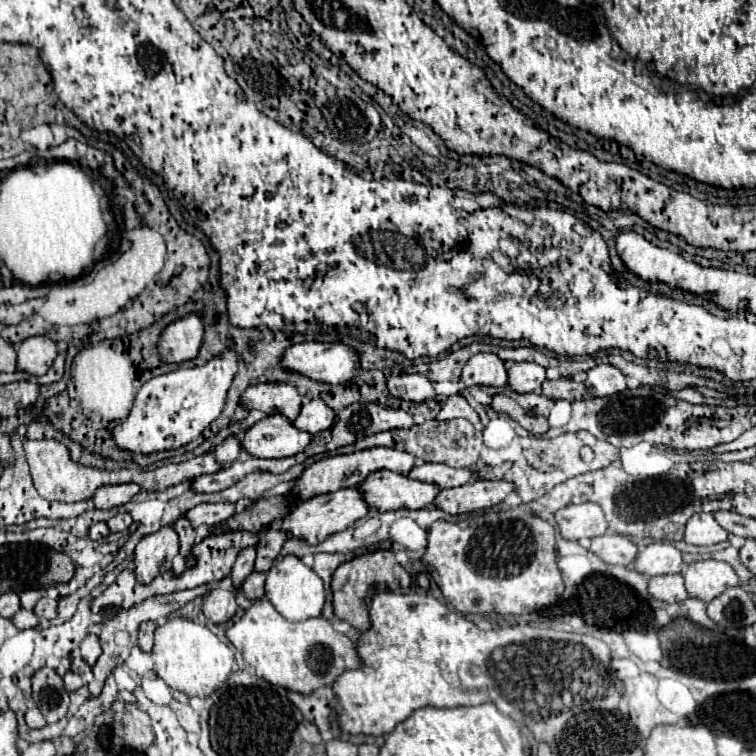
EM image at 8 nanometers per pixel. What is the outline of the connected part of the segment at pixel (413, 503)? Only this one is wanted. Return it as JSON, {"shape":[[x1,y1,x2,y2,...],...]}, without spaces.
{"shape":[[386,469,370,473,370,477,366,477,362,485,356,485,356,489,362,489,370,507,382,513,396,509,422,509,424,505,430,505,440,491,436,485,414,481]]}

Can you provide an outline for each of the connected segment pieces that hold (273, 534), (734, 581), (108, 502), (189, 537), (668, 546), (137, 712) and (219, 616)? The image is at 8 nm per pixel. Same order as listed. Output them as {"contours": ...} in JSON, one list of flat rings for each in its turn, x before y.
{"contours":[[[270,529,270,531,262,533,260,541,258,541,258,547,256,547,256,565,254,565,254,571,268,573,286,539,288,539,288,535,282,533,282,531,278,531,278,529]],[[696,561,688,565,684,573,684,583,690,597,710,603,724,589,738,585,738,575,724,561]],[[126,483,126,485,106,485,96,489,94,493,94,507,96,509,112,509,112,507,120,507,124,503,128,503,136,493,140,493,142,487,134,485,134,483]],[[180,517,176,521,176,533,180,537,180,555,186,561,186,567,196,565,196,557,192,555,192,545,194,545,194,529,186,517]],[[664,541,646,545,634,559,634,569,648,577,680,573,682,565,684,565,682,553,672,543,664,543]],[[118,699,112,703,106,717,110,717,114,733,118,735,118,741,122,741,122,745,130,745,130,749,134,751,146,751,154,743,150,717,146,717,146,713,142,713,142,709,138,709,136,705]],[[212,589,206,597,204,597,204,615,208,621,212,623,226,623,236,615,236,597,232,591,224,591,224,589]]]}

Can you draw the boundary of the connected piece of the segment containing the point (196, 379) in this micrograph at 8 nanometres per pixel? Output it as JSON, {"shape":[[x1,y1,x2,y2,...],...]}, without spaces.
{"shape":[[226,351,202,367,178,369,150,379,138,391,128,419,110,431,114,443,124,451,140,455,170,451,190,443,222,413,224,399,236,371,238,355,234,351]]}

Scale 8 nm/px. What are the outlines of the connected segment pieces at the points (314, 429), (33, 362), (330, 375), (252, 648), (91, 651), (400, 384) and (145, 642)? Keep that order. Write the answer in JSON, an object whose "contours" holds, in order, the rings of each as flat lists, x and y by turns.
{"contours":[[[312,399,302,405,300,415,294,421,294,427,302,429,310,435,316,435,320,431,330,429,330,425,334,423,334,417,336,417,336,413,322,399]],[[30,337,18,347,18,367,28,375,44,375,56,359,56,343,48,337]],[[306,341,290,345,280,357,280,367,314,381,338,385,354,377,358,355,344,343]],[[254,601,248,611,228,625,228,641,242,653,244,661,256,669,256,675,272,685,308,695,320,687,332,685,344,671,362,667,362,659,354,643,332,629,324,617,306,621,286,621,270,601]],[[90,633,90,635,82,641,80,651,82,651,84,661,92,667,92,665,96,663,96,659,100,657,100,653,102,653,102,647,100,647,100,639,98,639,98,635,92,635,92,633]],[[396,375,388,379,388,391,390,395,404,399,404,401,412,401,412,403,422,403,426,399,436,397,436,391,430,383,428,377,424,375]],[[144,621,140,625,140,633,138,633,138,645,144,653,150,653,152,651,152,635,154,635,154,629,156,629,156,623,154,621]]]}

